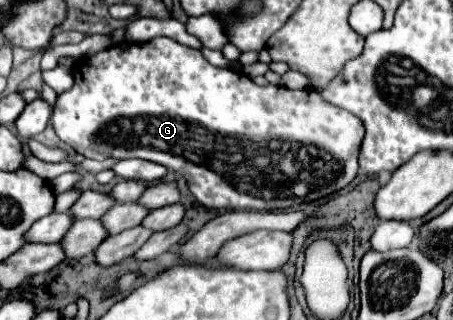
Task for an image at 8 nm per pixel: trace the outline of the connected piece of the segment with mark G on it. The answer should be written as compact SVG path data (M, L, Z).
M153 38L149 42L143 44L135 44L135 42L121 42L115 46L109 46L107 50L97 52L95 56L75 62L75 74L73 80L75 84L57 96L55 102L55 110L51 116L51 124L55 128L55 134L59 136L59 140L63 140L65 144L69 144L77 154L83 154L85 158L93 158L93 160L103 160L103 158L117 158L117 160L125 160L125 158L141 158L141 160L149 160L149 162L157 162L169 170L181 172L187 180L187 186L191 190L191 194L197 198L197 202L201 202L207 208L223 208L223 210L285 210L289 208L289 204L297 204L297 200L285 200L285 198L305 198L309 196L309 192L313 192L313 188L317 188L317 184L321 184L321 192L317 196L309 196L309 198L323 198L329 196L333 192L339 192L343 188L347 188L353 178L357 176L359 170L359 146L361 140L365 136L365 126L361 124L361 120L357 116L353 116L351 112L345 112L343 108L337 108L333 104L329 104L327 100L323 100L323 96L317 90L289 90L285 86L257 86L249 76L233 72L233 70L225 70L225 68L217 68L211 66L199 50L187 48L183 44L177 44L171 38Z

